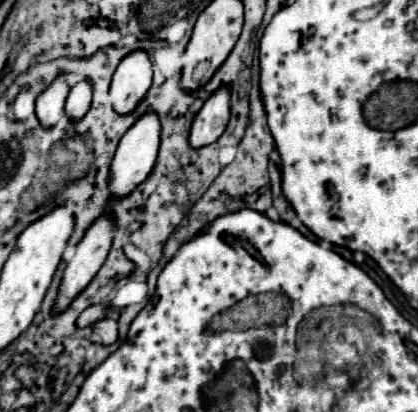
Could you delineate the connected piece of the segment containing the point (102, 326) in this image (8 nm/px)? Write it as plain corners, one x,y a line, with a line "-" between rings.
110,316
94,322
94,324
92,324
92,330
100,336
100,342
102,342
102,344
112,344
112,342
116,342
116,338
118,338
116,320
110,318

